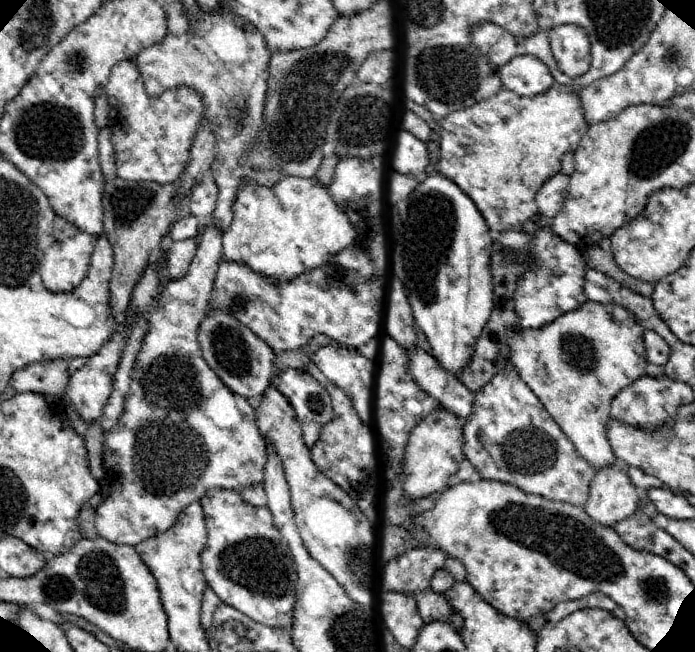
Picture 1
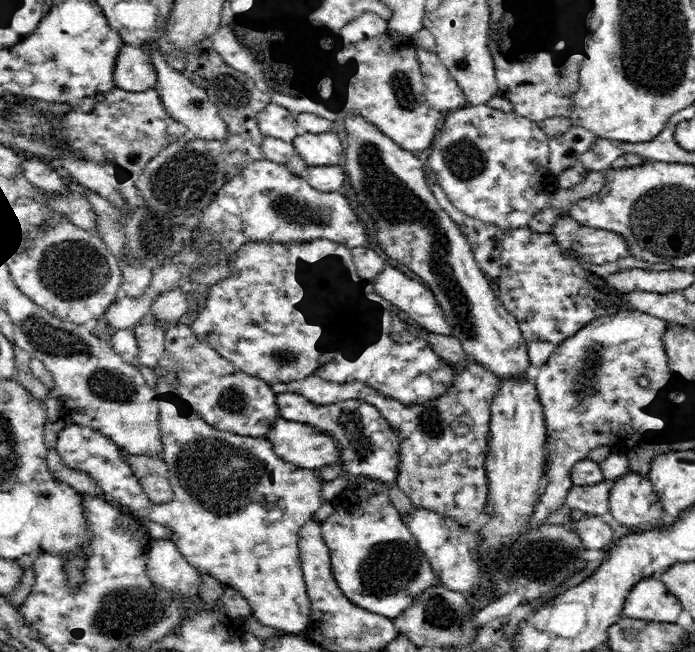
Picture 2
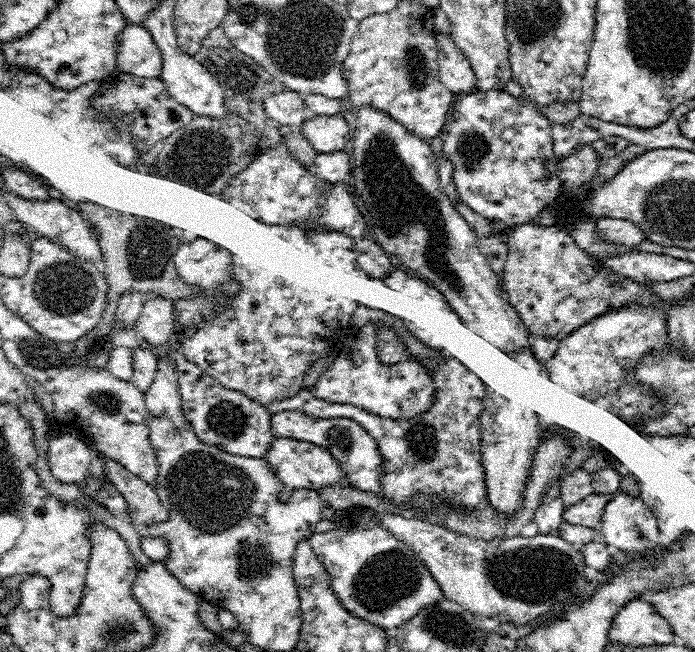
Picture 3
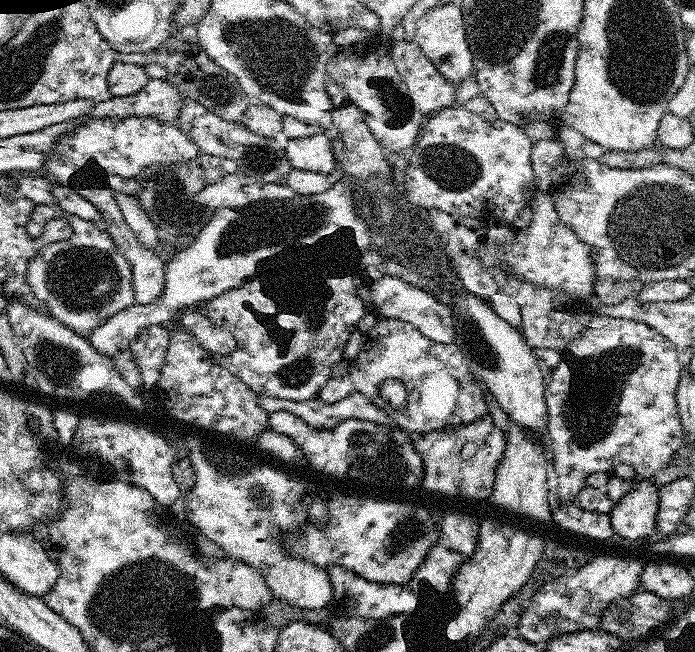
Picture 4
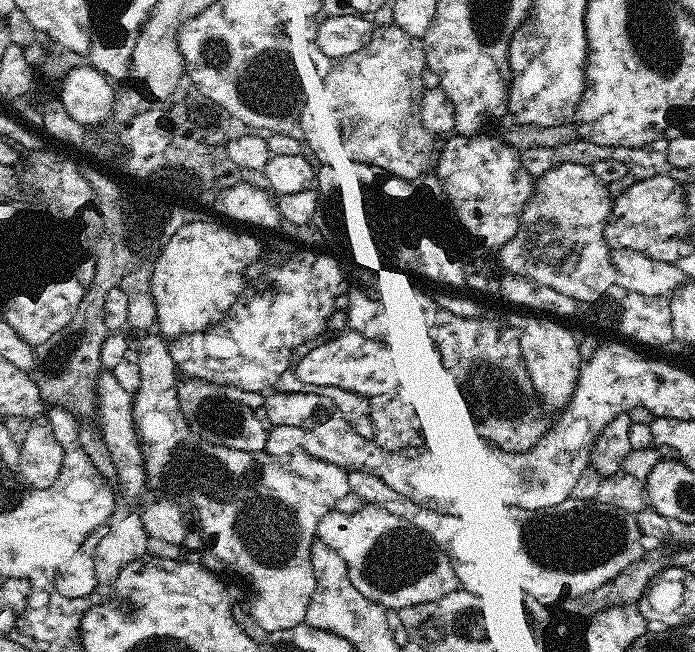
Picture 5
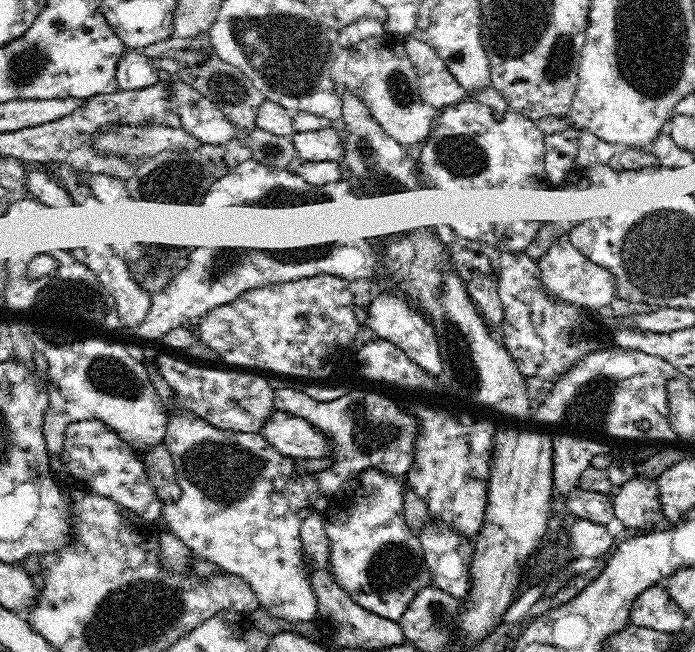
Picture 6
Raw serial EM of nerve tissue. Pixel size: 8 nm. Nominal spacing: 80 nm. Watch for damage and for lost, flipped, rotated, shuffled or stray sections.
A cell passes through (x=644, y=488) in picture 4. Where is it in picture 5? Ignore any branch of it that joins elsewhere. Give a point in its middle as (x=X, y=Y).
(x=673, y=491)

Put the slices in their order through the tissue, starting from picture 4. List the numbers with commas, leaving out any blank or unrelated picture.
4, 6, 2, 3, 5, 1

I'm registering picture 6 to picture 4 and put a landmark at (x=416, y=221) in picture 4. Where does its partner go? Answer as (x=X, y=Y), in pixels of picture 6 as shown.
(x=431, y=238)

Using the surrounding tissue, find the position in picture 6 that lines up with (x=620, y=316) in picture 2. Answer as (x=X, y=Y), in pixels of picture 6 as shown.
(x=618, y=357)

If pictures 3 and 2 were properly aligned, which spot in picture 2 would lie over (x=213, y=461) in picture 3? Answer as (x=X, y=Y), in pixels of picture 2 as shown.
(x=223, y=444)

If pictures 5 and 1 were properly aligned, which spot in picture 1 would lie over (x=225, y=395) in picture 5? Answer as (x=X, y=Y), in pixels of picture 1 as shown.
(x=245, y=329)

